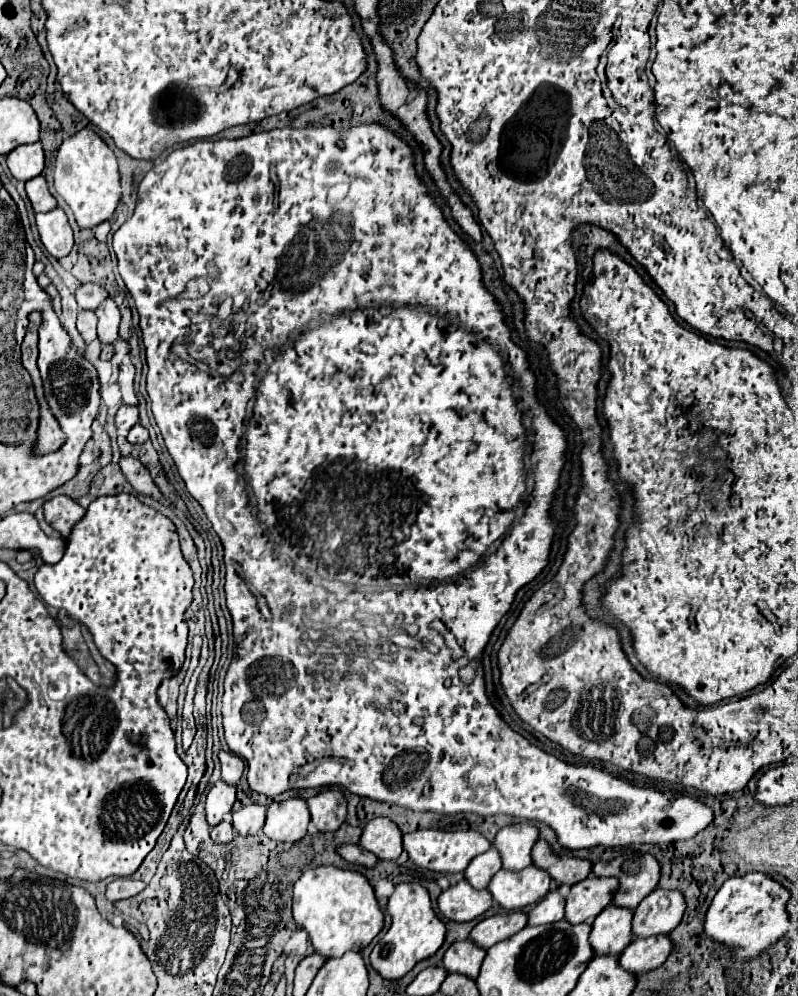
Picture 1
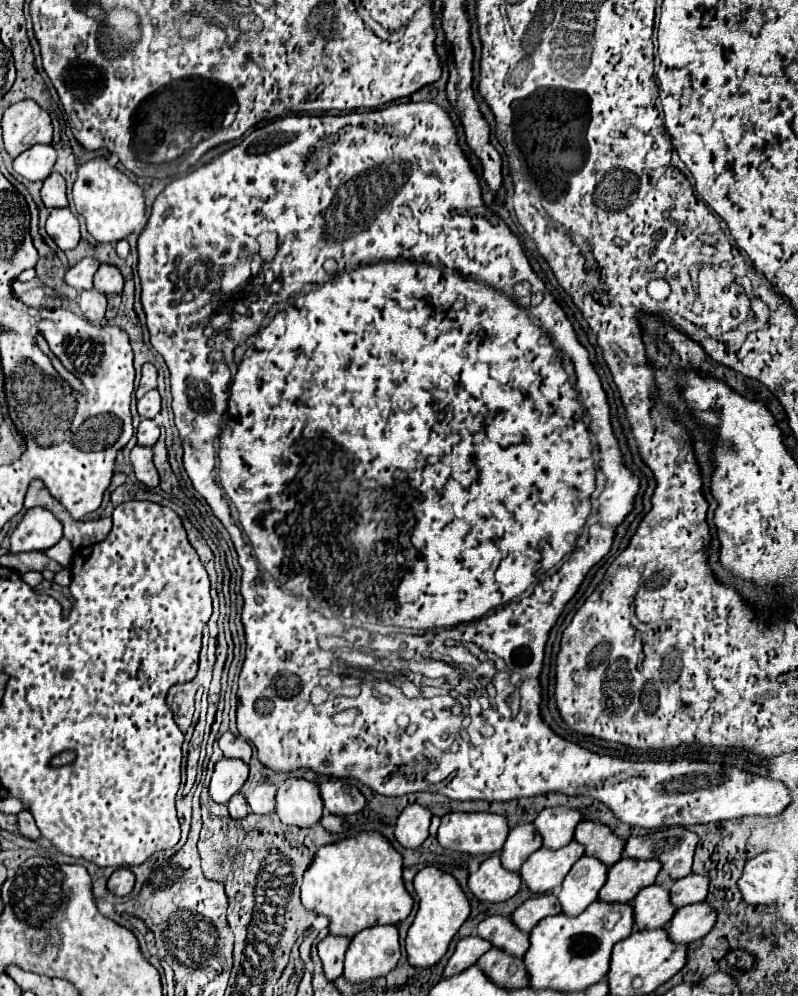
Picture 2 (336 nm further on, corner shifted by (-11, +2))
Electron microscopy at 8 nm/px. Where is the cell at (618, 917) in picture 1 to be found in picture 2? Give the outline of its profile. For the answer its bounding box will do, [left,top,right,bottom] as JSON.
[633,885,675,931]

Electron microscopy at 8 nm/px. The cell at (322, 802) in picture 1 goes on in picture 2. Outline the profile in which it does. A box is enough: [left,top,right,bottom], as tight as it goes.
[321,779,365,817]

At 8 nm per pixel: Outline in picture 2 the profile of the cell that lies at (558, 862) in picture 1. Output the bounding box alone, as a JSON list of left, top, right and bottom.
[573,821,625,867]

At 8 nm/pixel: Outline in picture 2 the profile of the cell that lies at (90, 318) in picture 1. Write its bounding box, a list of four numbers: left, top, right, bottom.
[79,289,107,323]

